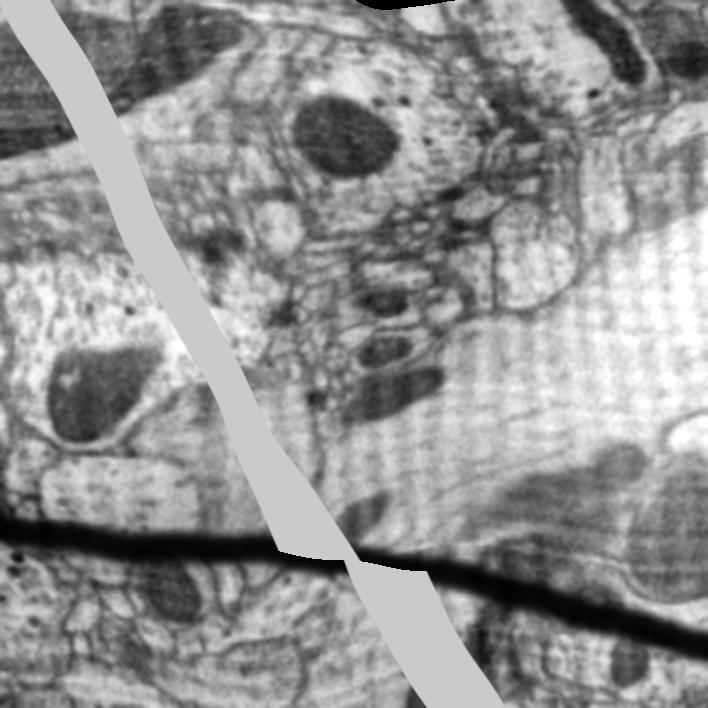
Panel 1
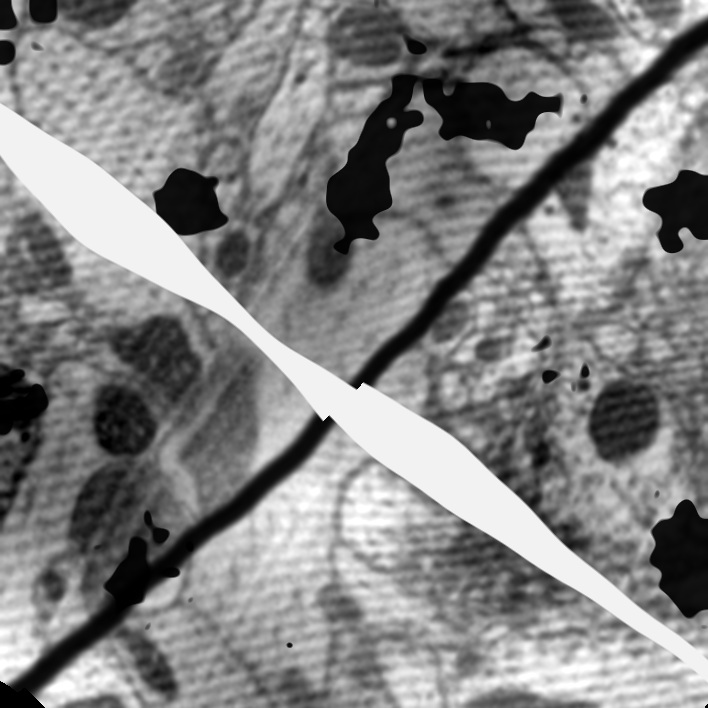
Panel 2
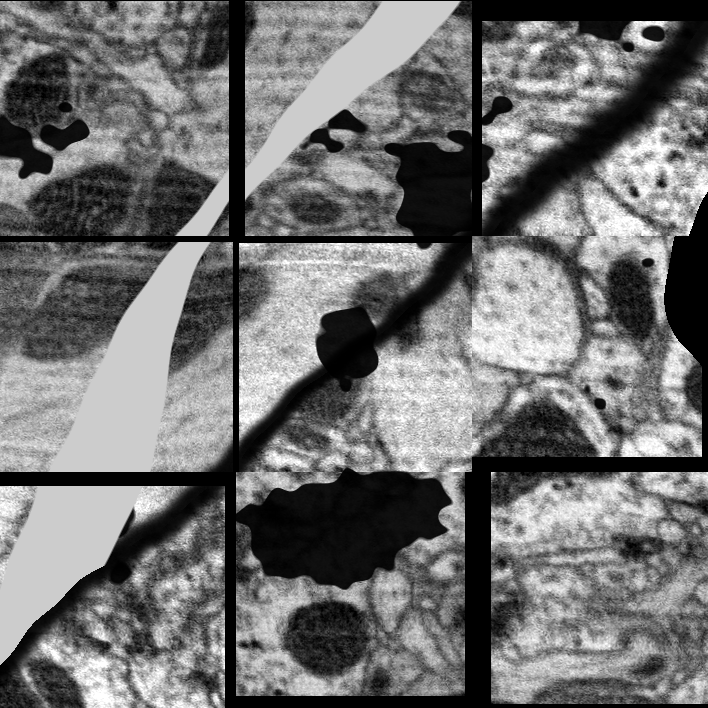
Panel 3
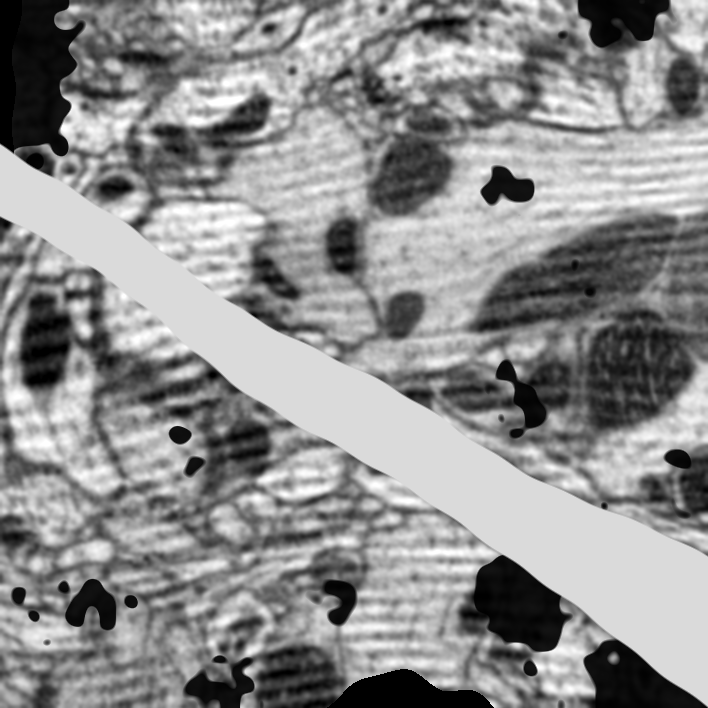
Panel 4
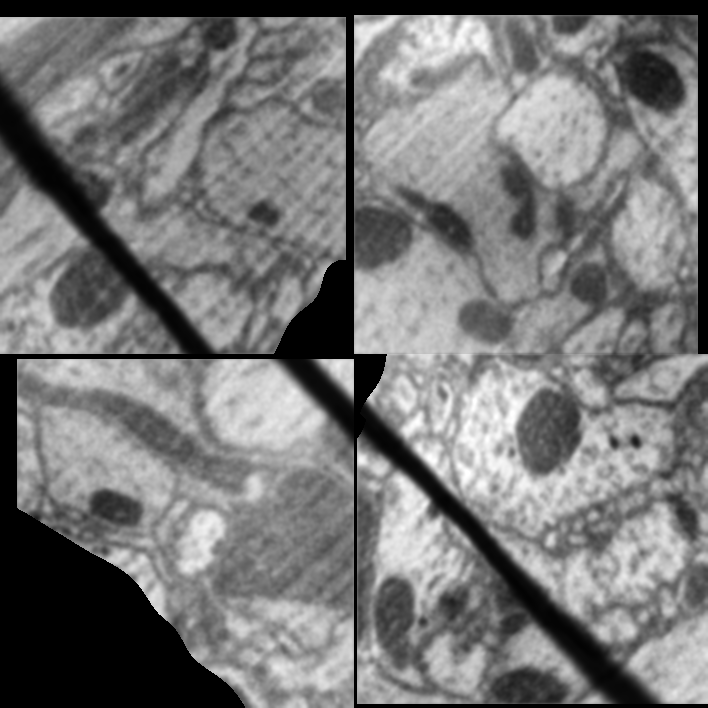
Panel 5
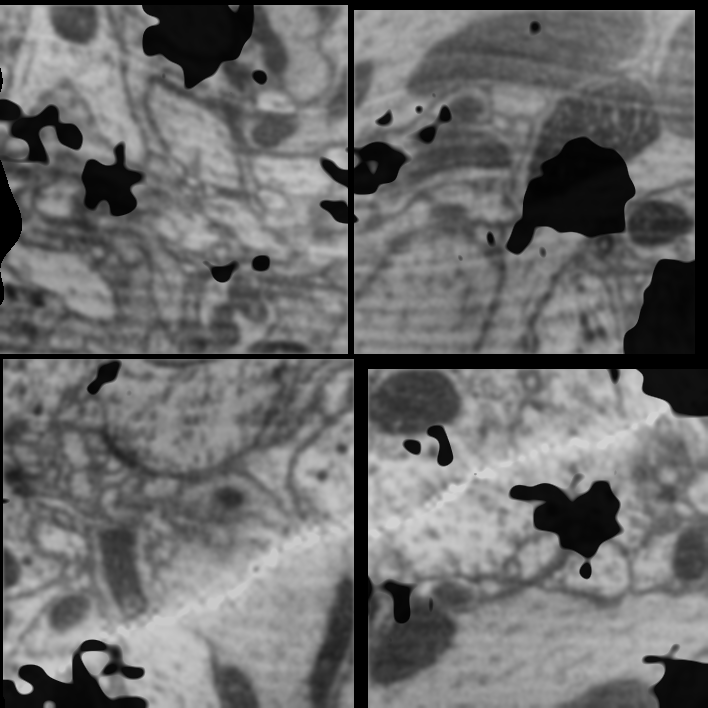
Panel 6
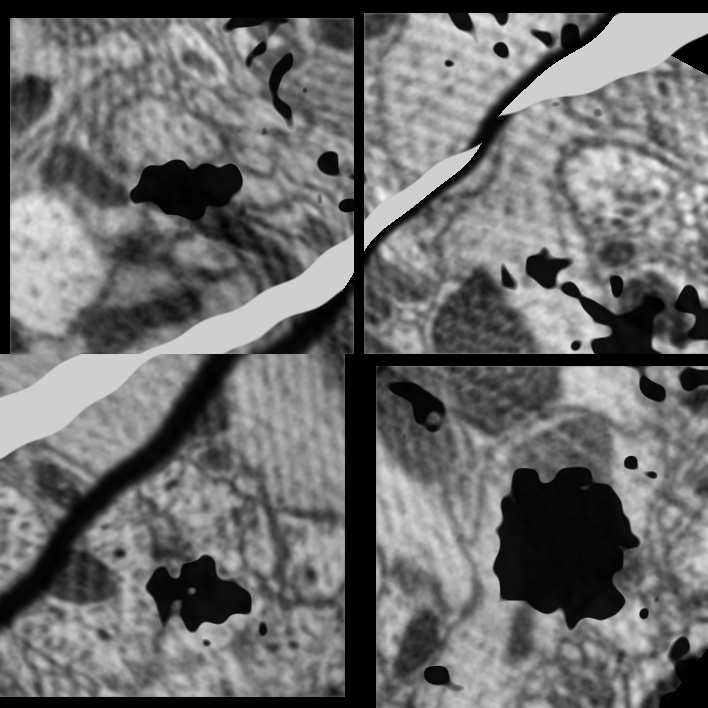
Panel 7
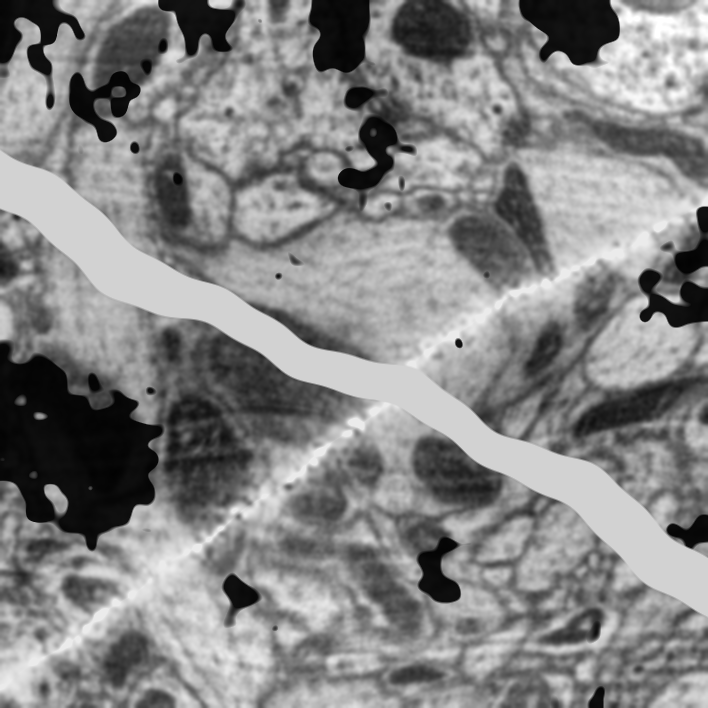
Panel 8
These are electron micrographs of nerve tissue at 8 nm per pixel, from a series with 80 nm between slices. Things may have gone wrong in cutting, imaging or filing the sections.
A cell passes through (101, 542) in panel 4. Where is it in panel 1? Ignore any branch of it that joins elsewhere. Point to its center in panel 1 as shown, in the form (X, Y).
(89, 613)

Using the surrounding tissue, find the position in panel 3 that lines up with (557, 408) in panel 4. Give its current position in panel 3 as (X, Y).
(180, 176)

